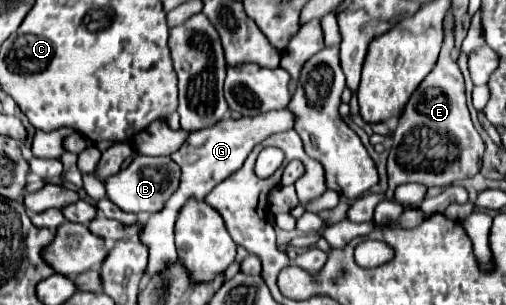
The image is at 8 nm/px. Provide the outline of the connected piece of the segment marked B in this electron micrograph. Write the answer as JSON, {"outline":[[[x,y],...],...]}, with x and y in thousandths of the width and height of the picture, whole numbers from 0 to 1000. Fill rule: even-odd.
{"outline":[[[265,508],[261,534],[229,567],[225,580],[213,580],[206,593],[209,646],[233,672],[241,692],[269,698],[269,705],[296,705],[320,685],[328,652],[348,626],[356,600],[356,548],[336,515],[289,515],[289,508]]]}

